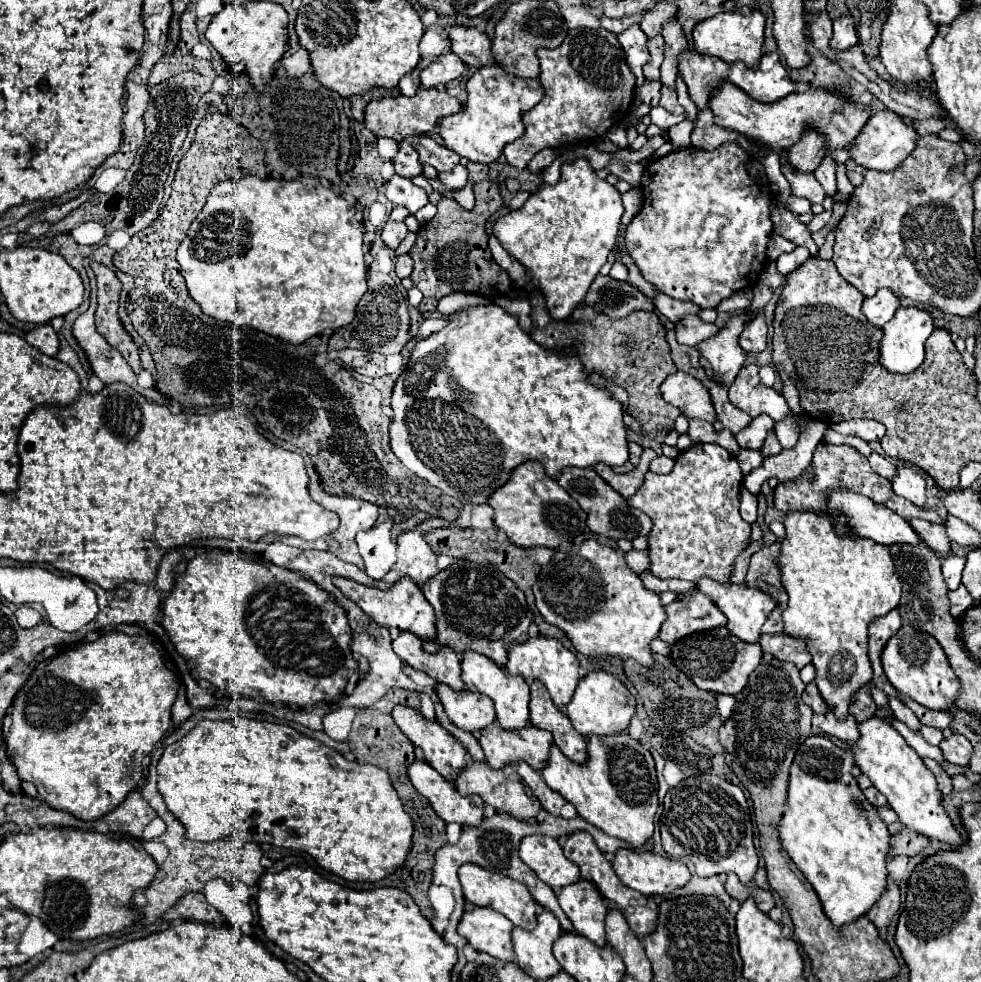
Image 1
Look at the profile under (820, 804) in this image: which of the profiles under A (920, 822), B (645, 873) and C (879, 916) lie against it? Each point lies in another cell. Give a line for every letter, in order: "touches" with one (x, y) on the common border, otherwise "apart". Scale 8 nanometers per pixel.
A: touches (852, 758)
B: apart
C: touches (879, 896)

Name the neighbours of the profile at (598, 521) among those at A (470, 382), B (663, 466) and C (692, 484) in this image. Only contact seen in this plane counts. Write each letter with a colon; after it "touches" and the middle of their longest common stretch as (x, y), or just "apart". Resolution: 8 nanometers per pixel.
A: touches (572, 466)
B: apart
C: touches (643, 513)

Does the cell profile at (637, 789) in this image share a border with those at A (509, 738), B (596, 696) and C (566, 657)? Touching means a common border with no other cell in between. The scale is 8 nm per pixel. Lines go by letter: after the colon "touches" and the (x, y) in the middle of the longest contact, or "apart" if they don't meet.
A: touches (548, 758)
B: touches (607, 735)
C: apart

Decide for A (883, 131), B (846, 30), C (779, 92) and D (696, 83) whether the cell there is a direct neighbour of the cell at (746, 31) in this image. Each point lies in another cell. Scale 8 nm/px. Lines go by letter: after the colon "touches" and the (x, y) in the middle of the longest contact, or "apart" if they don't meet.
A: apart
B: apart
C: touches (745, 65)
D: touches (714, 56)

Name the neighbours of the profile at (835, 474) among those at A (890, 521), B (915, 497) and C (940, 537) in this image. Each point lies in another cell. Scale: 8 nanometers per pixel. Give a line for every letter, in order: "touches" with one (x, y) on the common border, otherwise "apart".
A: touches (867, 497)
B: touches (903, 497)
C: touches (925, 519)

